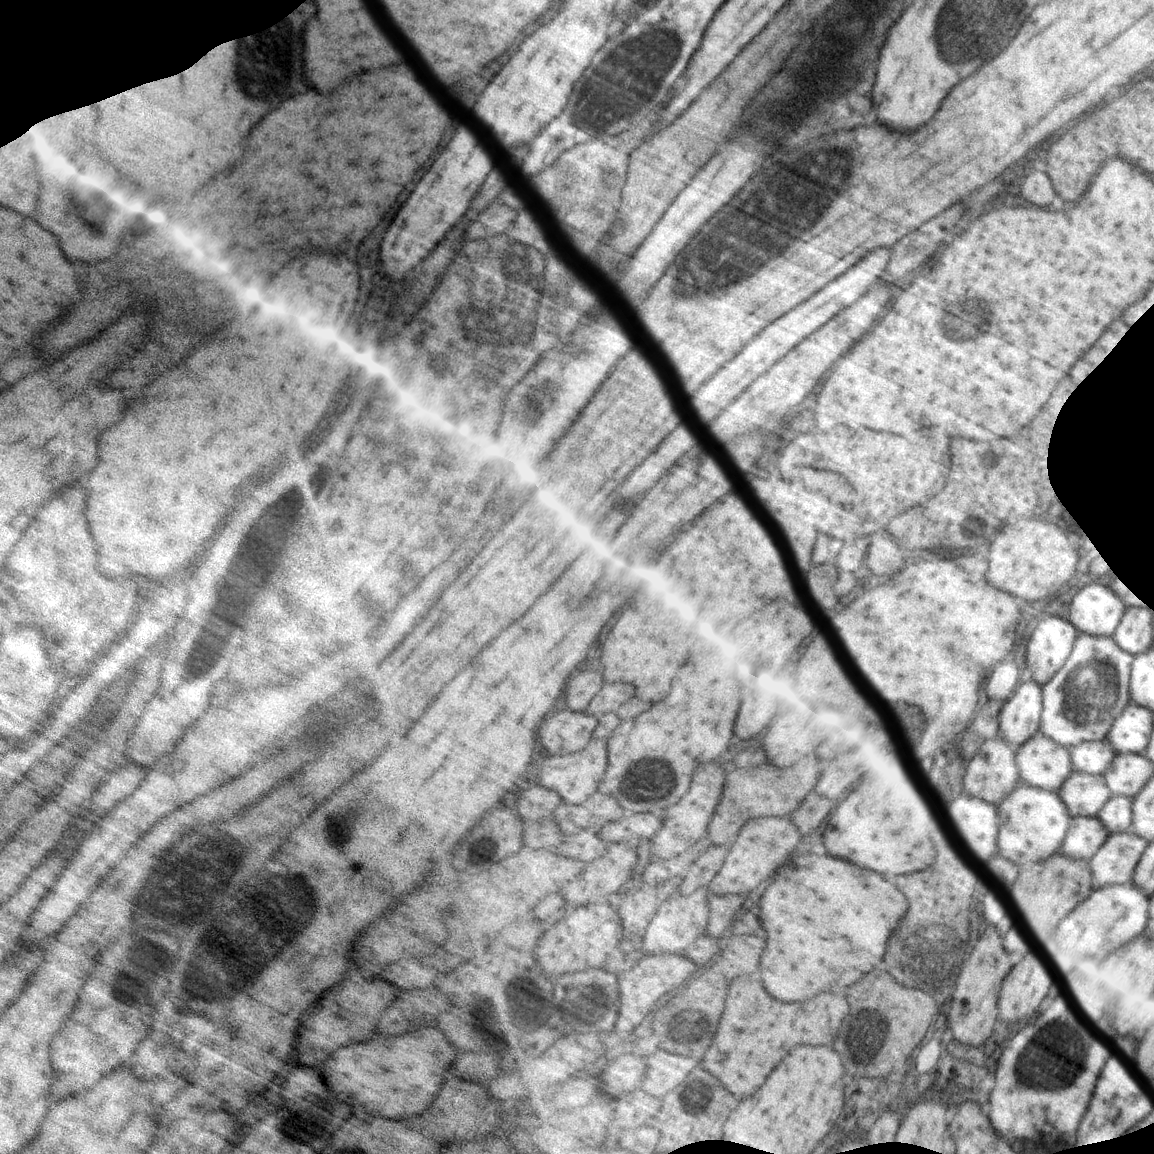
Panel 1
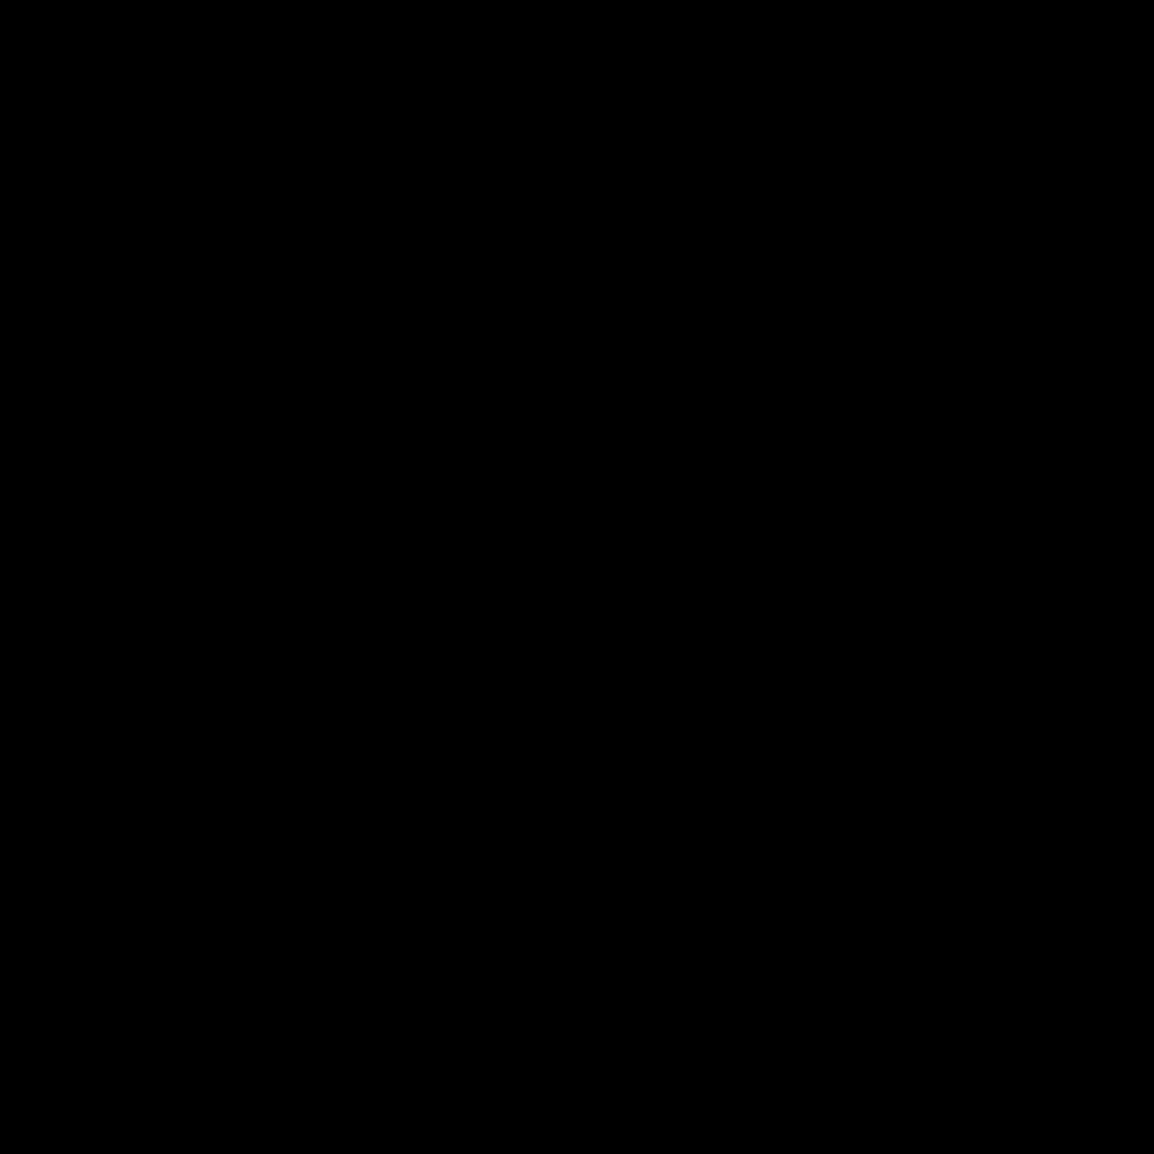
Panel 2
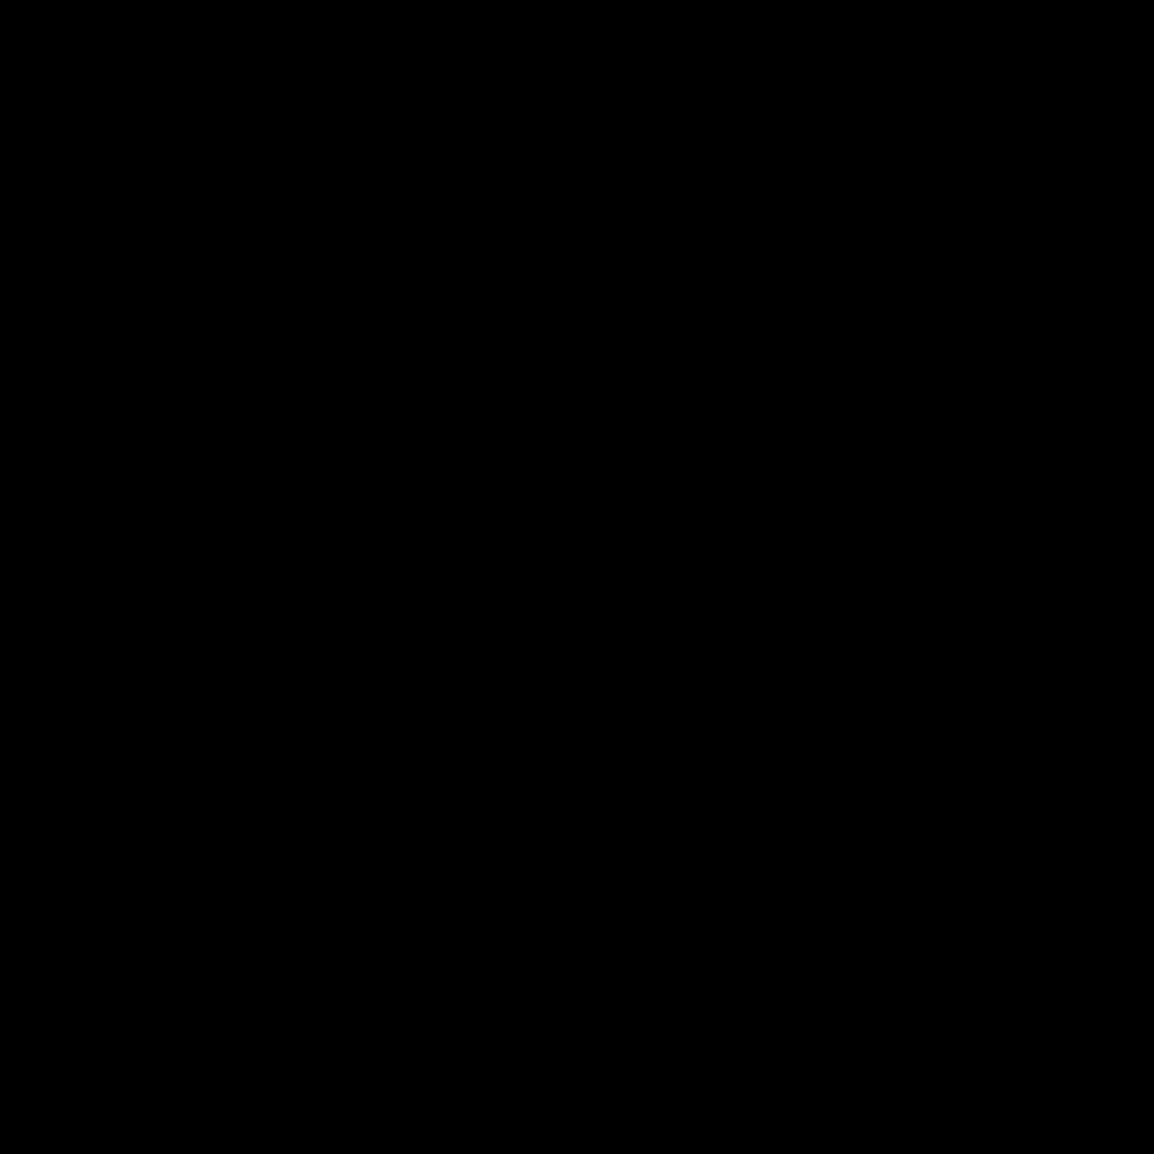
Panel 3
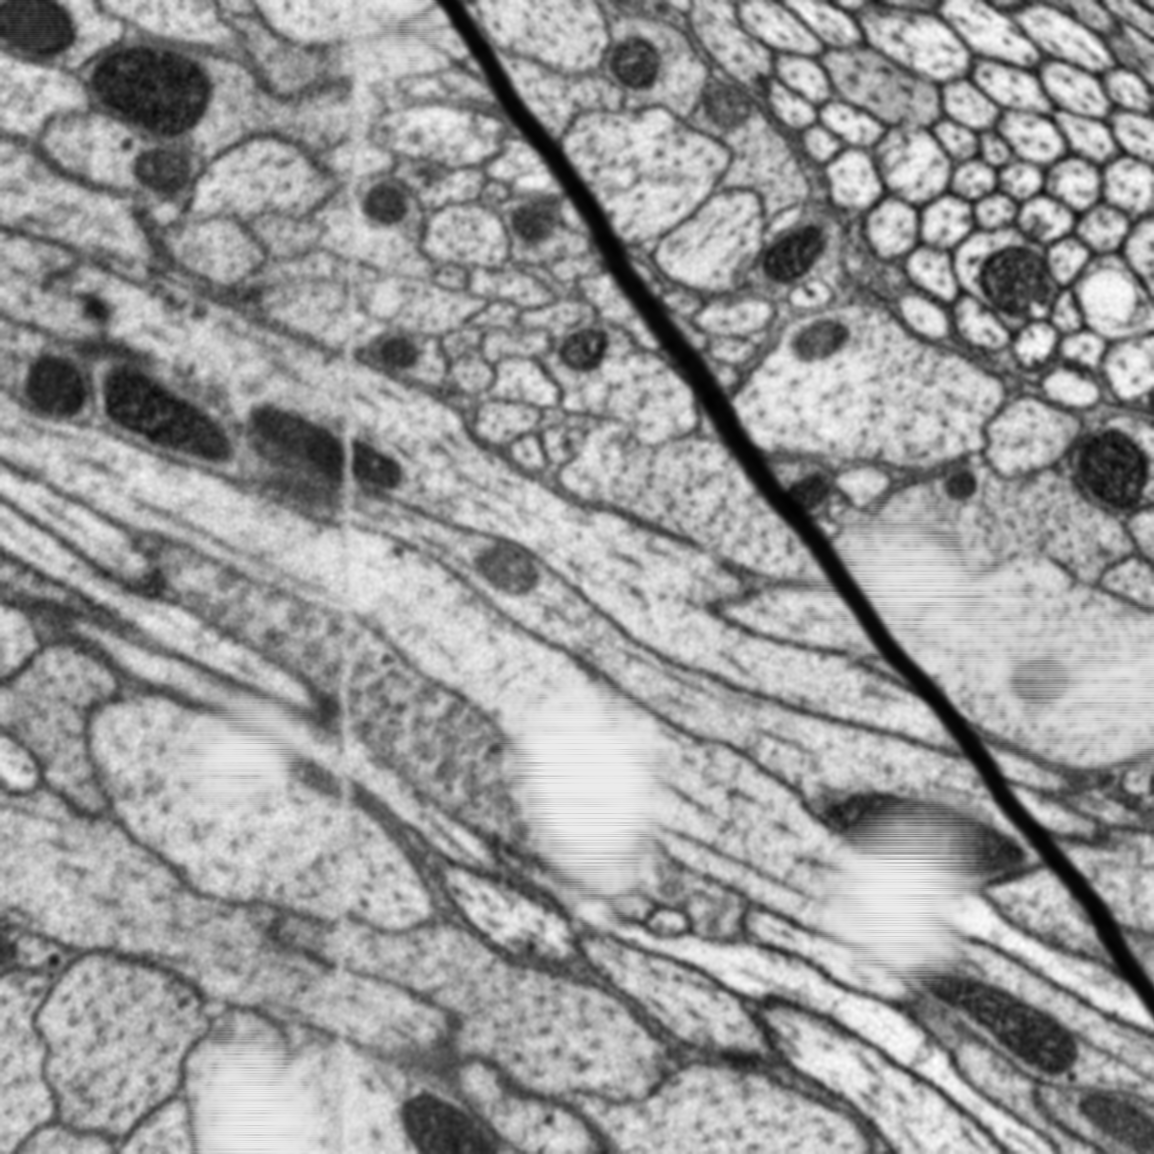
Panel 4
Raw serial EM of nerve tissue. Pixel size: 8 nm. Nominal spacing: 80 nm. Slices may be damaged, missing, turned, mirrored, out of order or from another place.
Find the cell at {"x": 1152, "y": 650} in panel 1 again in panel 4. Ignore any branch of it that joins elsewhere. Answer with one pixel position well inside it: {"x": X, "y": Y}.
{"x": 1065, "y": 258}

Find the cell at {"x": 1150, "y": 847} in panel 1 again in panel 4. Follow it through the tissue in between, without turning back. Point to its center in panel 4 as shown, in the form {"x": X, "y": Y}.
{"x": 1013, "y": 88}

